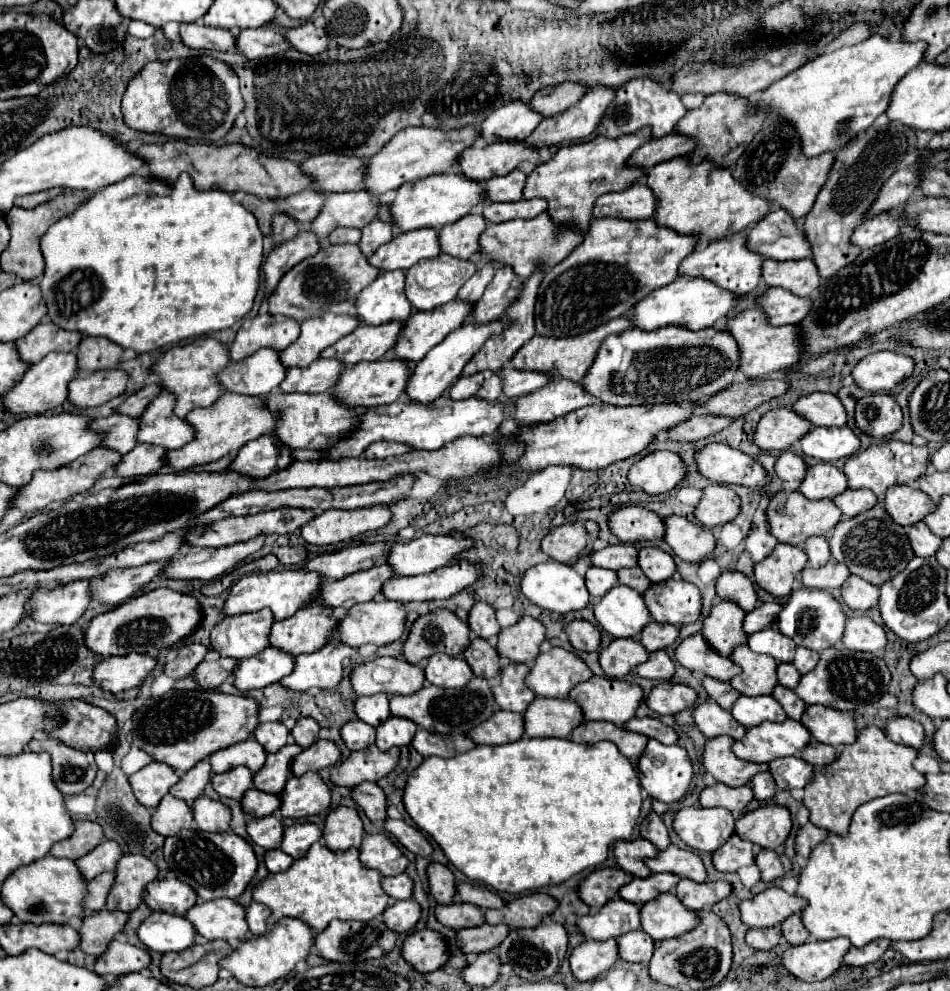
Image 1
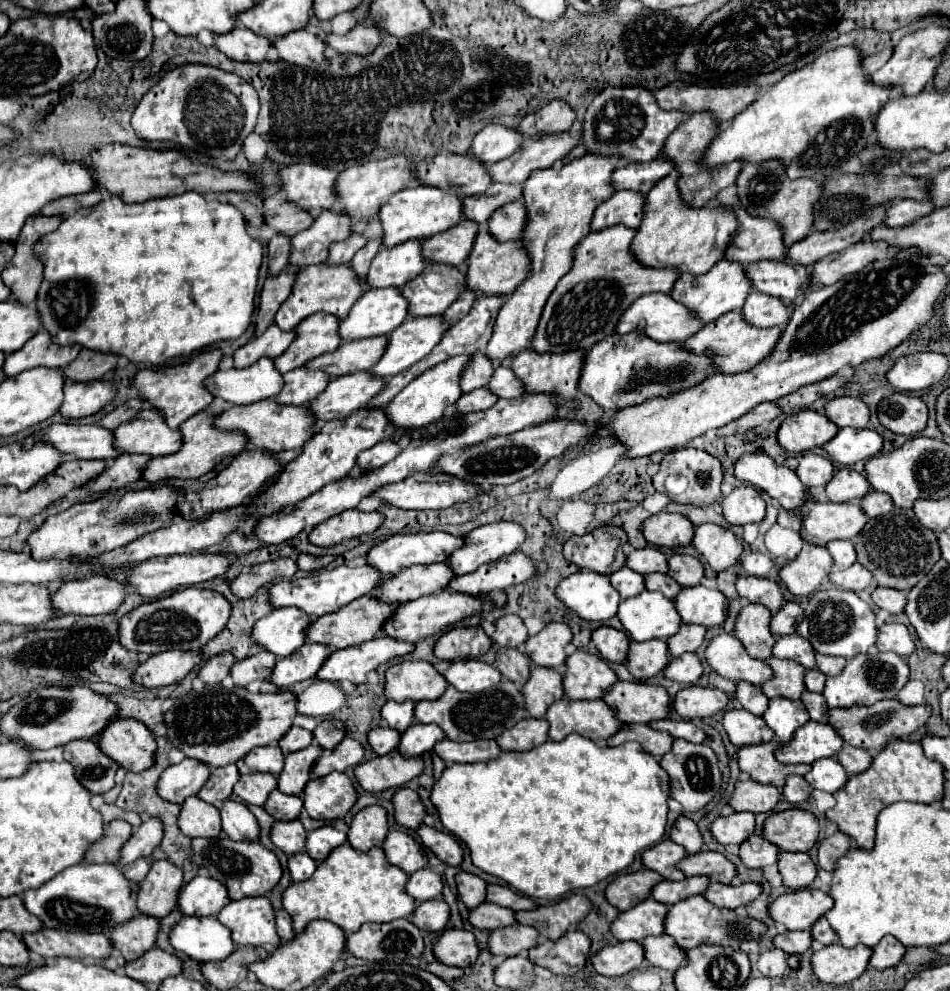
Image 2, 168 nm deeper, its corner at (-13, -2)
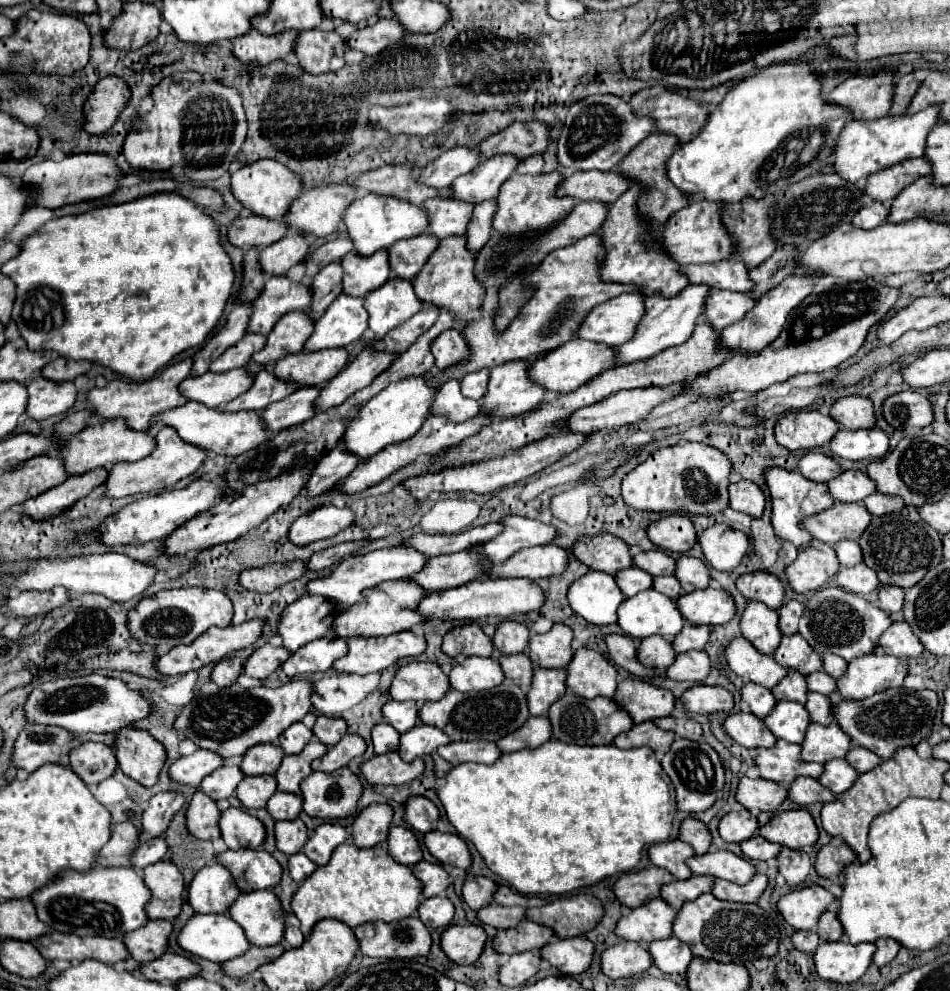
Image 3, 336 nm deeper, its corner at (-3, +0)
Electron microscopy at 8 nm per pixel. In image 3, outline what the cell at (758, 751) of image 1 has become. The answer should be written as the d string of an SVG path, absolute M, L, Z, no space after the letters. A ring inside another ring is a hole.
M835 722L829 726L809 724L801 748L801 756L805 762L823 764L833 758L843 758L851 748L851 740L845 736L845 732L839 730Z

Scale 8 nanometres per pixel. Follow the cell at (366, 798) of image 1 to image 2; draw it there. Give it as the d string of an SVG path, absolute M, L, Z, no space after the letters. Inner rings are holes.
M399 788L397 794L393 796L393 806L395 806L395 820L411 830L417 830L423 824L425 804L421 802L419 794L409 790L409 788Z

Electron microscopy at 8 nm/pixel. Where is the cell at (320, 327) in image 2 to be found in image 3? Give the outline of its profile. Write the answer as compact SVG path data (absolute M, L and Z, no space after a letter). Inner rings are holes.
M289 312L279 320L279 324L275 324L267 336L267 346L255 352L253 360L261 366L273 366L283 356L301 352L313 330L315 322L307 312Z

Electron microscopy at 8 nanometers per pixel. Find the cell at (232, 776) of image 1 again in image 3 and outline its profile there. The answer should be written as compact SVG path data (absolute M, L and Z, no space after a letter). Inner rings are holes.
M245 776L239 782L237 798L245 808L265 808L267 800L277 792L275 776Z

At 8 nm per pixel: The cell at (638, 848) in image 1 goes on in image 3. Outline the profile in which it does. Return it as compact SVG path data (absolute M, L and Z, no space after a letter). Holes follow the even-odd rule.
M667 840L653 844L649 846L647 854L655 866L669 870L677 880L685 880L691 876L691 870L685 866L685 860L693 856L693 848L689 844L683 844L681 840Z

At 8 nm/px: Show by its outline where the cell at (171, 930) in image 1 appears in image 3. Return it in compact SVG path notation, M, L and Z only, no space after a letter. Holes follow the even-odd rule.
M225 914L191 916L177 934L177 944L189 954L217 964L241 956L249 948L243 928Z

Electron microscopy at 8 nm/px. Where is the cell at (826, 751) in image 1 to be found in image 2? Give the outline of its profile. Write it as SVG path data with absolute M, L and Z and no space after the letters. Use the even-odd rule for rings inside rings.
M845 744L841 748L841 754L837 754L837 760L845 766L845 770L849 770L849 774L861 774L871 766L873 754L867 750L859 750L859 748Z

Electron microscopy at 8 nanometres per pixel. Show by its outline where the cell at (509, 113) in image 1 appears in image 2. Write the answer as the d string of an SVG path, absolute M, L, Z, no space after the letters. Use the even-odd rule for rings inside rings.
M489 124L475 136L475 140L469 148L469 154L475 156L481 164L489 166L489 164L499 162L499 160L507 158L509 154L513 154L517 150L517 146L521 146L521 140L525 140L525 136L517 134L515 128Z

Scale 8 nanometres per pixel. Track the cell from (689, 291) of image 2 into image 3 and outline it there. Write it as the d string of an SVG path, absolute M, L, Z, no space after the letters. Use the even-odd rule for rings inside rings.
M689 284L683 292L679 292L679 296L671 296L671 300L663 300L663 296L659 294L645 296L645 316L639 322L635 336L629 342L615 348L617 364L631 364L637 360L645 360L665 348L683 344L695 330L695 324L699 322L705 310L705 302L709 294L711 294L711 288L707 288L707 284Z

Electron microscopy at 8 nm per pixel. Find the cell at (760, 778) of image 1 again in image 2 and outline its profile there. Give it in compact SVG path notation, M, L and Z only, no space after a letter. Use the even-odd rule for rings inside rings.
M789 776L787 786L783 788L783 798L789 800L791 804L801 804L811 796L813 788L803 776Z

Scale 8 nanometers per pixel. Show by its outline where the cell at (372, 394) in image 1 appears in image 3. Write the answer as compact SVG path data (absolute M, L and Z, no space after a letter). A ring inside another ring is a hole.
M301 386L291 396L271 404L263 410L263 422L267 430L285 430L295 424L303 424L315 416L315 400L321 394L321 386Z

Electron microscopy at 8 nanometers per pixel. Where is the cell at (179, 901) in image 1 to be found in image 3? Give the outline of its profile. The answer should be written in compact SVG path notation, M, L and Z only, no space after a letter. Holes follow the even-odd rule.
M219 864L201 868L187 888L187 900L197 914L225 914L237 896L231 874Z

